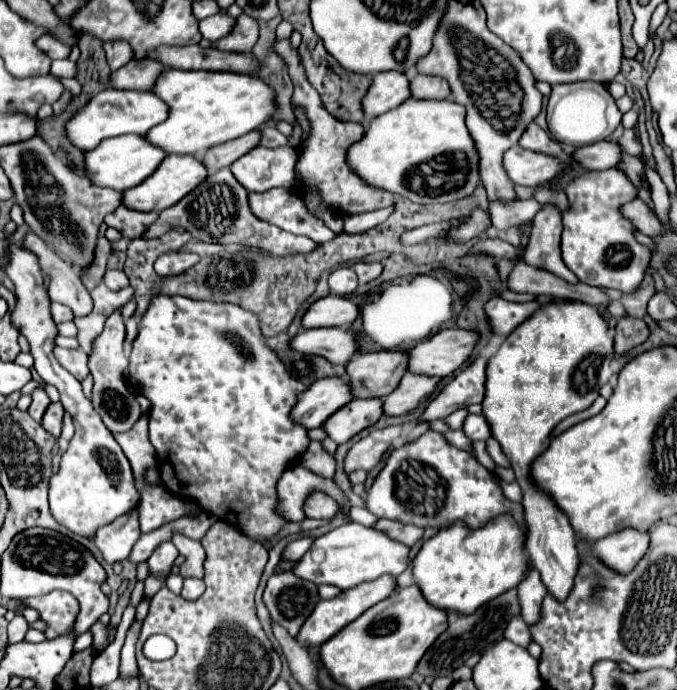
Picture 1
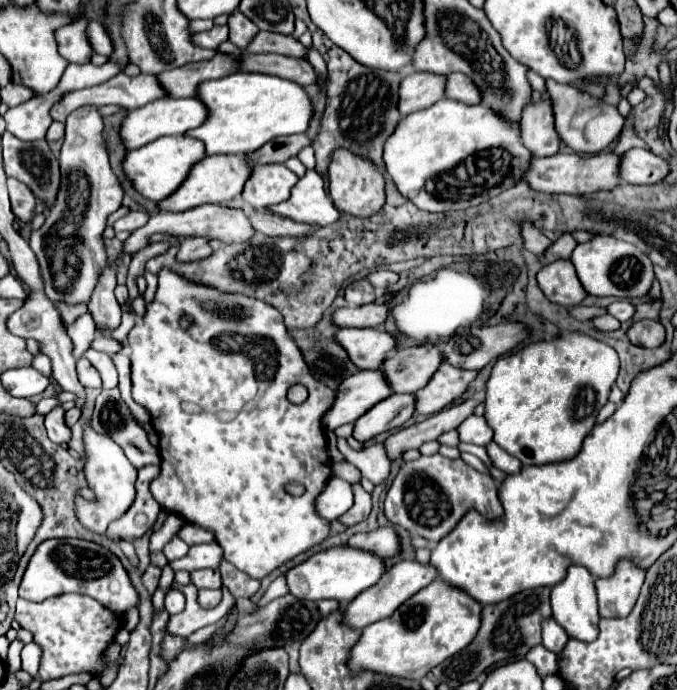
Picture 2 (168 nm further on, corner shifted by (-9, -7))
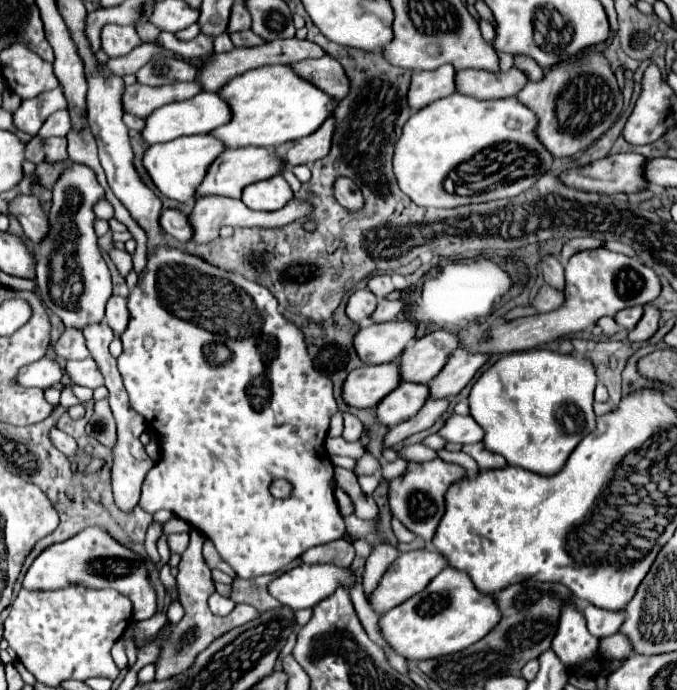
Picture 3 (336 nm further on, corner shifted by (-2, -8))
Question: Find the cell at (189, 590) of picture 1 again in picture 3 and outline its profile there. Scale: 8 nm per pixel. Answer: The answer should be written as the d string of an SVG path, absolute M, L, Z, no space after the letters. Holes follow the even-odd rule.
M212 593L210 599L208 599L208 605L210 605L210 611L212 611L214 615L228 615L228 613L234 609L232 599L222 597L220 593Z

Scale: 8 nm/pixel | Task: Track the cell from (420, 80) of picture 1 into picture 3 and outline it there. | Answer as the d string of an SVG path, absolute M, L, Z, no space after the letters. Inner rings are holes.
M516 67L498 75L490 75L488 71L456 71L456 91L474 99L514 97L526 81L526 75Z

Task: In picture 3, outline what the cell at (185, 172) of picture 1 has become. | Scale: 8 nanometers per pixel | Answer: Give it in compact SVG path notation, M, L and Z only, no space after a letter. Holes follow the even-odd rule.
M244 147L244 149L228 149L224 153L220 153L212 163L210 169L206 171L204 181L200 183L200 187L196 189L196 199L200 197L208 197L208 195L220 195L220 197L232 197L232 199L240 199L240 193L246 185L268 179L276 173L280 173L282 169L282 161L270 153L264 147Z

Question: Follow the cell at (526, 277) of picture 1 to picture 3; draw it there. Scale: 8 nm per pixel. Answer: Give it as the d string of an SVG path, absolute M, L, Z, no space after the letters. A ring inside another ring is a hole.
M626 307L614 315L614 321L630 331L630 329L634 329L634 325L638 323L640 317L642 317L642 307Z

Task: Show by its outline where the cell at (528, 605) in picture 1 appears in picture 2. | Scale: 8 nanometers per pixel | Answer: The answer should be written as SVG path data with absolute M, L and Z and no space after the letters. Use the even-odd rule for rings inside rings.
M555 618L543 620L543 646L547 650L551 650L553 654L561 654L567 640L569 638L567 638L565 630L555 622Z

